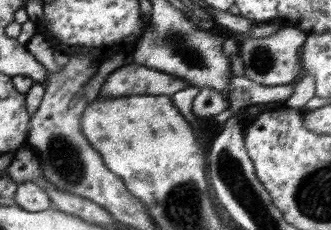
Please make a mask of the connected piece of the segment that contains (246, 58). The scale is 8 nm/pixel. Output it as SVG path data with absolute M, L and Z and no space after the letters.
M281 27L271 36L253 38L249 34L234 34L237 40L239 58L243 60L245 76L265 86L295 83L301 79L301 71L305 71L301 64L300 51L305 43L305 33L295 27Z

